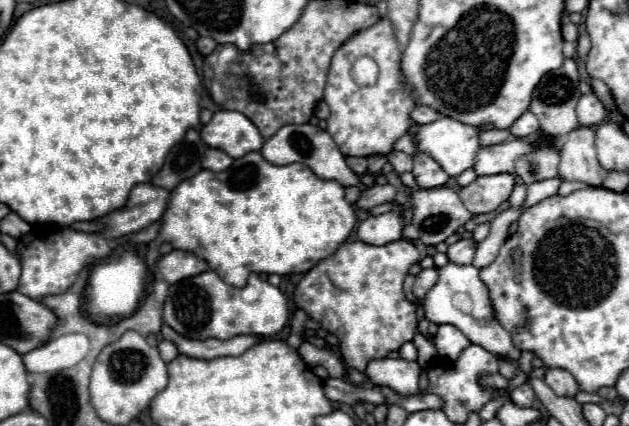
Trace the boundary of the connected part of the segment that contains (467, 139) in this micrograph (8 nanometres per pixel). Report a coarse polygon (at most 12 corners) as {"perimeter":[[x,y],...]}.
{"perimeter":[[439,118],[417,130],[429,152],[449,174],[473,166],[477,128]]}

